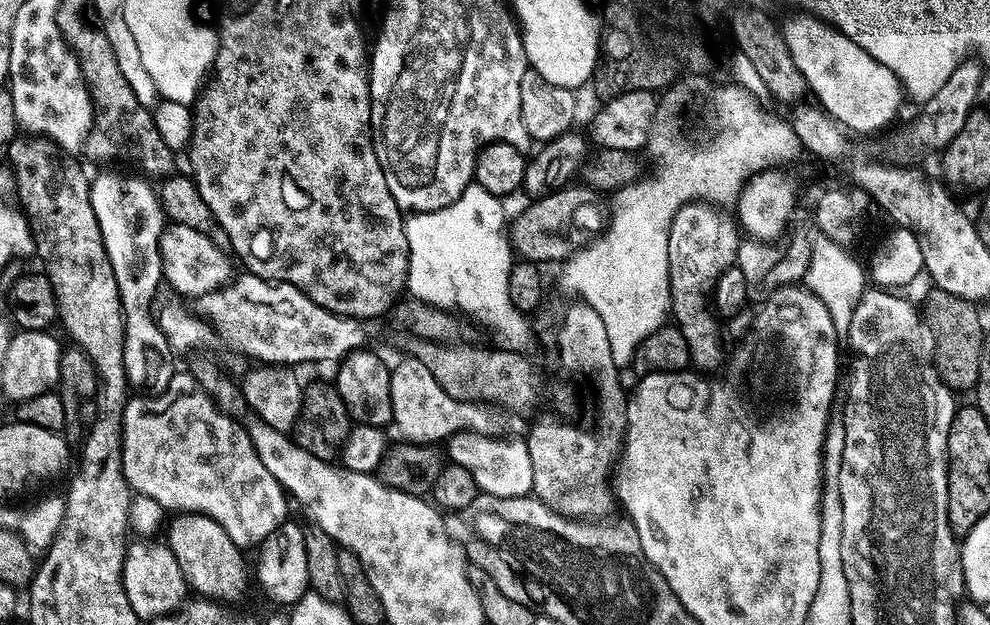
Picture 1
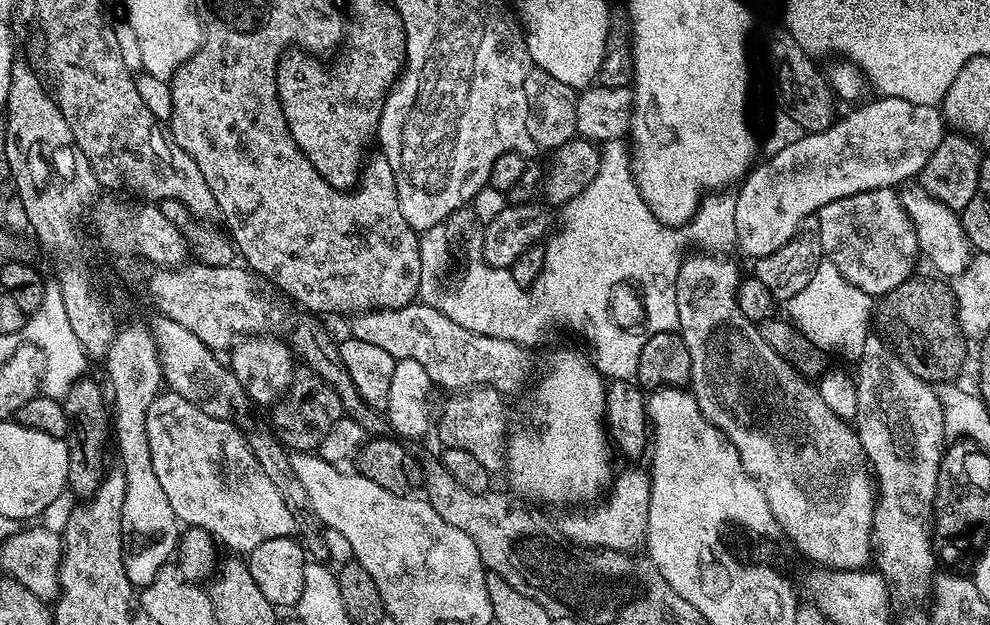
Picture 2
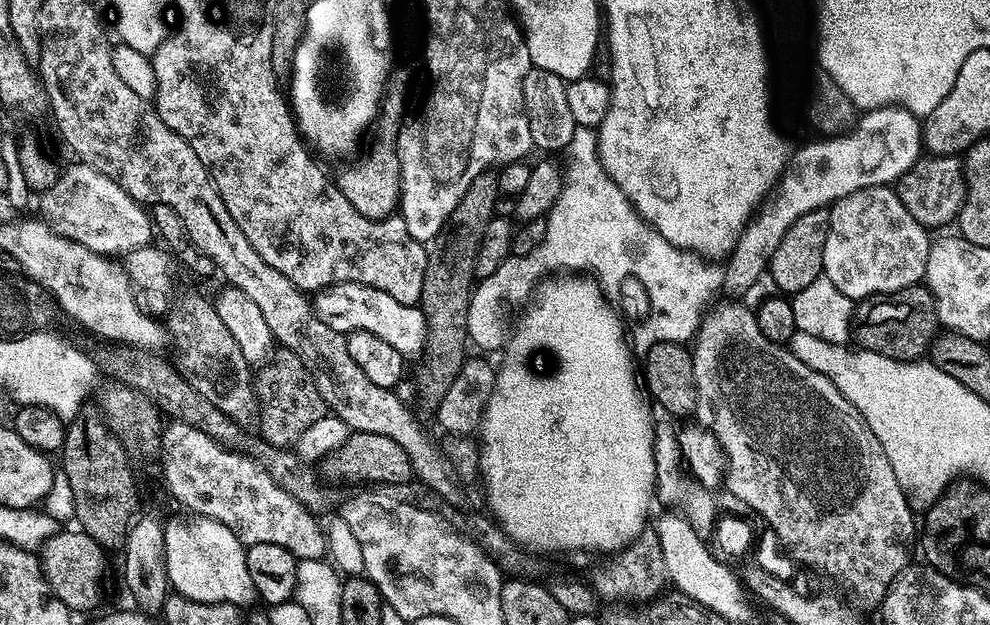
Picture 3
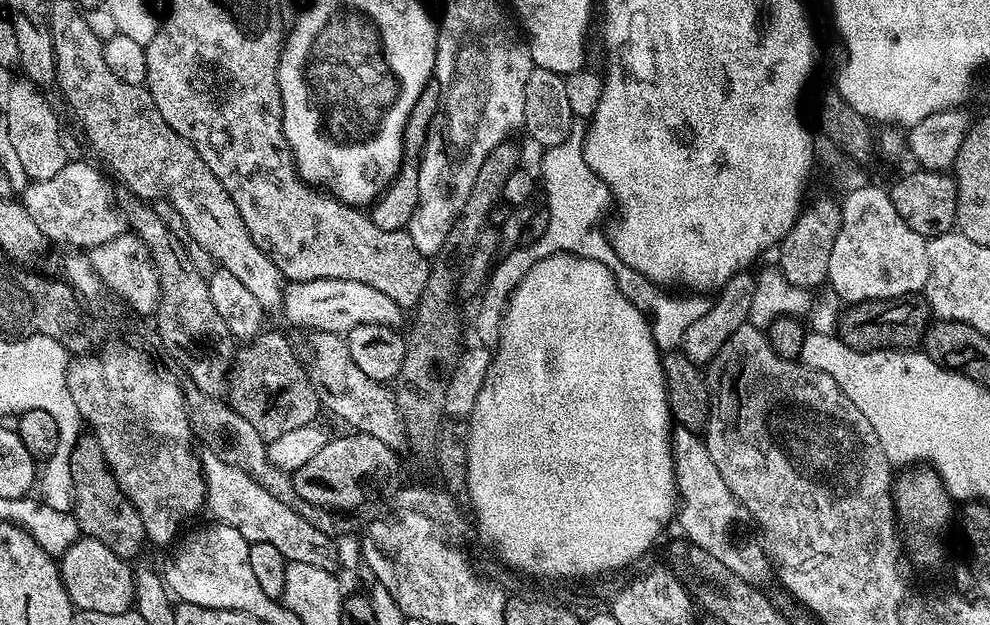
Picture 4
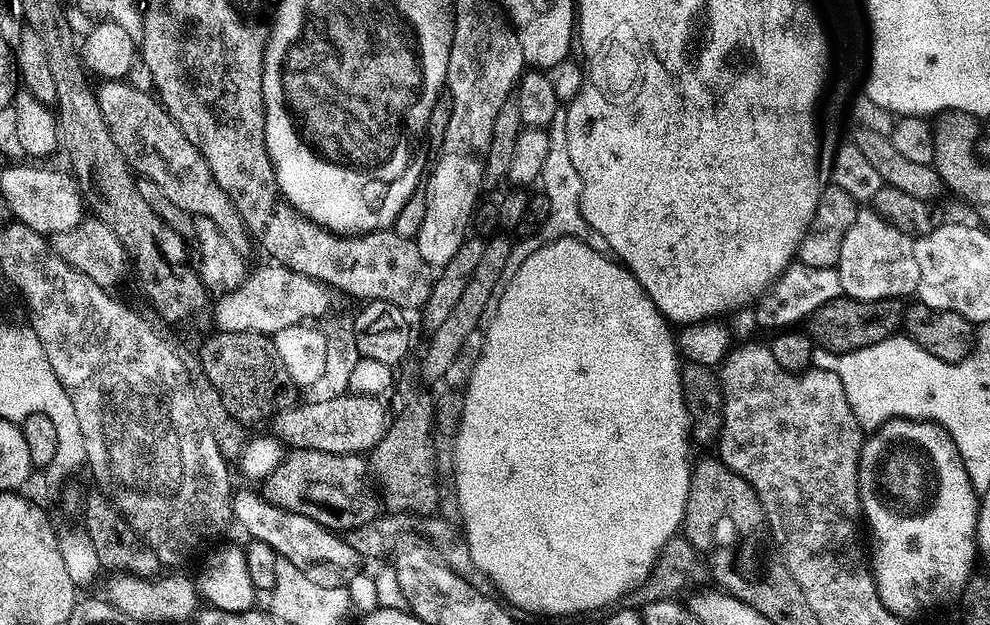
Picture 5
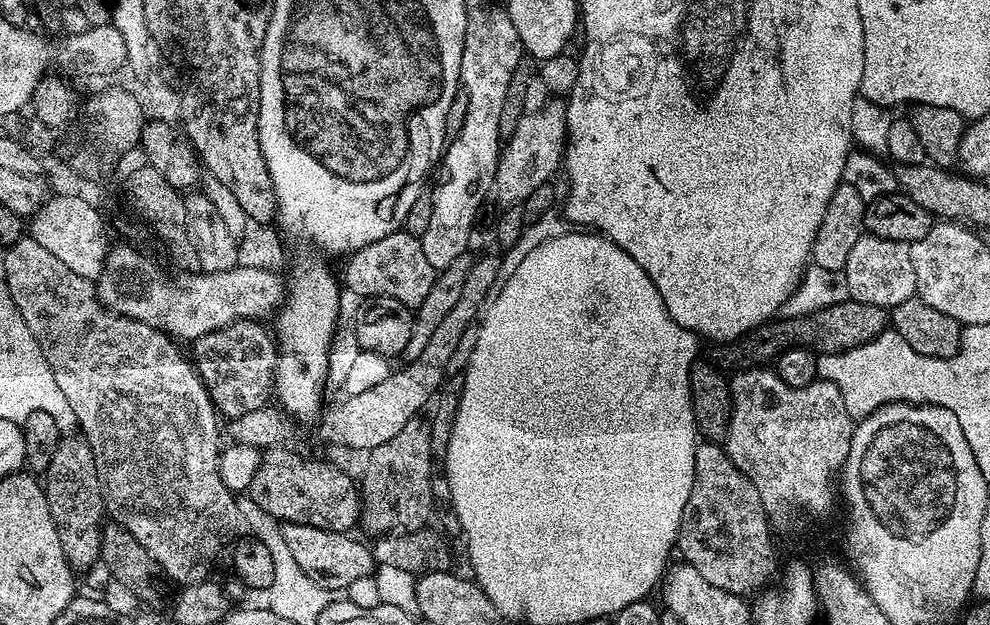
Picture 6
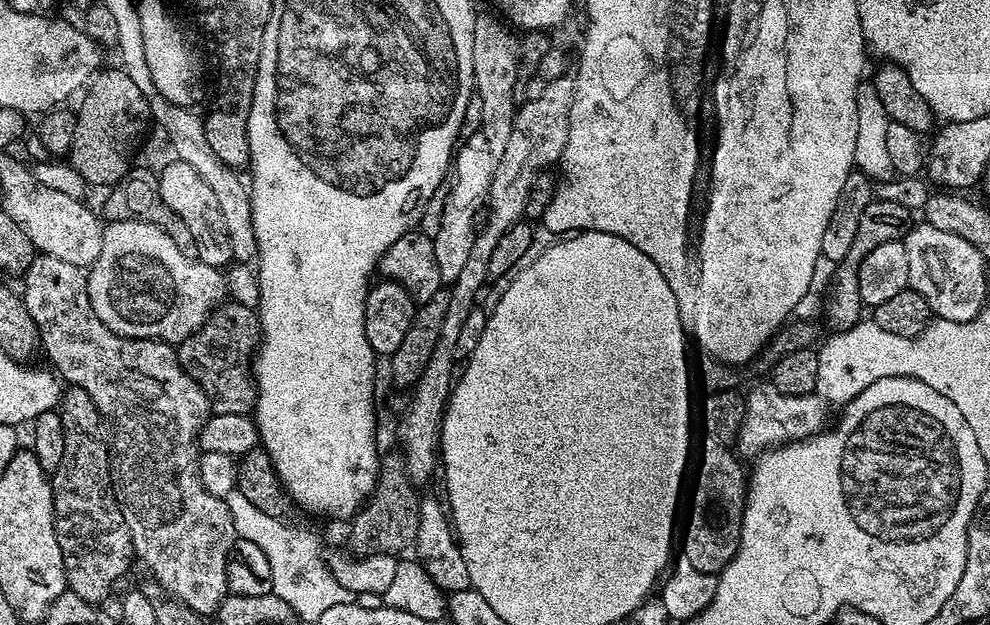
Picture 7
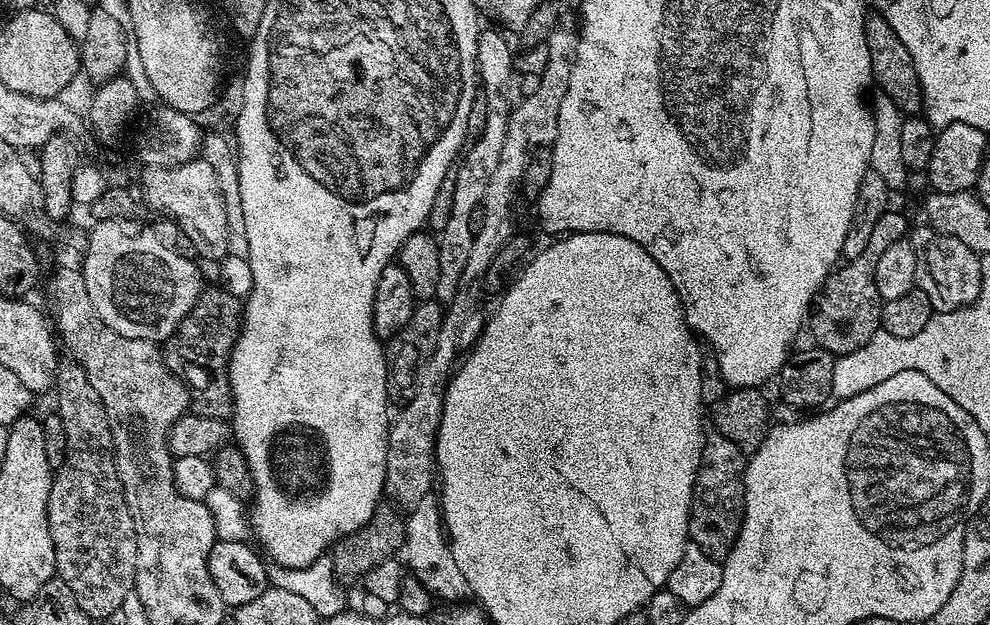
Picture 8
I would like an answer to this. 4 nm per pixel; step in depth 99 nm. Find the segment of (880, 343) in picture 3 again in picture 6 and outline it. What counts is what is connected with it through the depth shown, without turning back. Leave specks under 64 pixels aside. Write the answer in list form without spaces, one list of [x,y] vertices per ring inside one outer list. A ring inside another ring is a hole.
[[[849,298],[801,317],[773,318],[738,340],[717,343],[713,347],[716,349],[713,350],[710,360],[721,372],[735,374],[746,368],[771,365],[783,352],[791,348],[808,348],[820,356],[836,356],[839,352],[848,352],[851,348],[857,348],[878,338],[889,324],[889,309]]]

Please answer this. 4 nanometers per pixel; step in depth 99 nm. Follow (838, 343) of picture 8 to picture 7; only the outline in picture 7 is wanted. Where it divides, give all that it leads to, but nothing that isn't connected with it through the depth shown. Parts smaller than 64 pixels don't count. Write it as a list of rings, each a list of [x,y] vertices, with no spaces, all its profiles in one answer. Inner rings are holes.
[[[877,199],[868,205],[862,213],[860,225],[854,228],[856,237],[852,243],[852,248],[843,260],[839,261],[836,277],[832,280],[832,293],[826,296],[826,303],[822,308],[822,316],[828,319],[828,324],[832,330],[843,330],[853,328],[861,323],[863,312],[866,312],[864,298],[860,293],[860,264],[866,258],[870,250],[882,246],[891,240],[903,241],[909,230],[914,227],[914,212],[907,209],[898,202],[892,202],[884,199]]]

